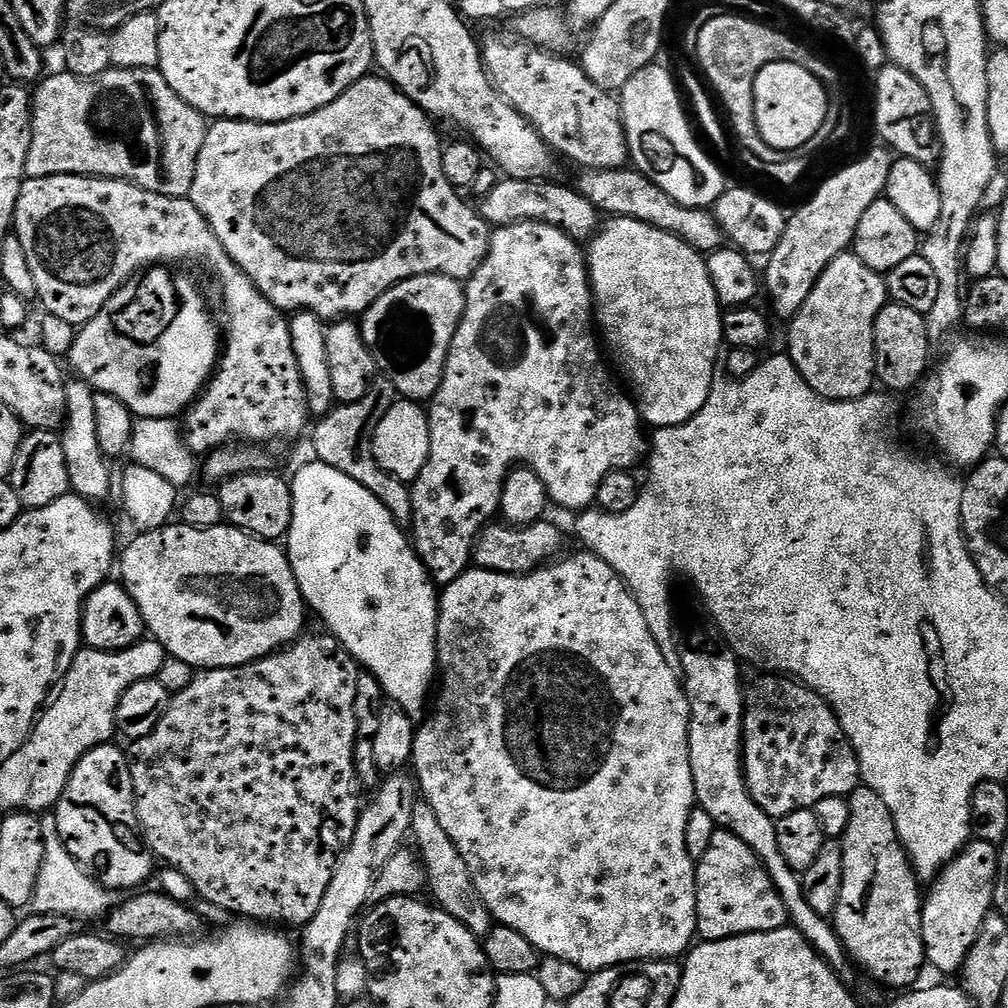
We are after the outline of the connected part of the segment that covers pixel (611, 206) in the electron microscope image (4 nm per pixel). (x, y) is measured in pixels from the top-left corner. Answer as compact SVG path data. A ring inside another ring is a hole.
M625 166L618 170L602 170L594 172L584 170L579 173L581 176L574 181L574 187L596 207L597 212L608 218L625 216L631 220L637 220L643 224L654 226L658 230L662 230L666 234L676 236L682 242L689 244L695 252L707 254L716 252L722 247L722 233L720 226L716 221L715 215L707 208L687 208L678 202L674 202L674 198L670 198L670 194L666 194L666 190L662 190L662 186L658 186L650 178L646 178L643 174L636 171L635 167Z

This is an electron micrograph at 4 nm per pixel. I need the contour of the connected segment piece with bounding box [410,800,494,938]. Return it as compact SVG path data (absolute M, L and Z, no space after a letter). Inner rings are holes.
M418 800L415 804L410 834L413 841L416 840L418 846L416 850L425 871L426 884L435 898L433 901L437 907L450 914L452 918L456 918L458 922L462 922L478 938L486 936L494 924L492 916L485 903L482 902L481 895L478 894L477 887L474 886L473 879L470 878L469 868L466 866L466 862L463 862L453 840L439 825L433 808L423 800Z

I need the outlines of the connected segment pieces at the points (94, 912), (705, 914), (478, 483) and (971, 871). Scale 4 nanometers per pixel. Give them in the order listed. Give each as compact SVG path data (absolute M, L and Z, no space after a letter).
M46 814L41 817L42 834L44 842L44 854L42 869L38 874L38 883L35 886L34 898L31 902L33 911L42 913L58 913L59 916L71 916L72 919L98 918L107 915L115 907L115 893L105 888L91 873L77 863L69 854L58 834L58 826L55 815Z
M717 830L710 838L710 847L696 864L696 930L701 941L729 940L731 936L741 936L751 932L769 932L785 927L789 923L788 911L782 898L772 884L770 874L764 864L733 832Z
M522 222L521 224L506 224L497 227L495 231L492 232L492 241L490 242L488 253L482 262L482 266L478 271L476 271L476 273L474 273L471 280L467 281L466 291L464 294L464 316L460 320L458 330L454 334L454 342L448 351L448 361L444 367L444 381L441 382L440 389L436 392L436 395L432 397L430 407L427 409L428 425L430 426L430 454L428 455L426 466L422 466L422 474L418 474L418 478L411 481L410 484L412 490L412 522L410 525L410 539L416 549L417 554L420 555L420 561L424 563L424 568L437 585L443 586L449 584L450 582L454 582L457 580L457 578L459 578L459 576L461 576L461 574L468 571L470 565L473 563L472 549L474 547L474 541L476 537L479 536L480 531L486 527L486 522L491 521L493 517L499 513L504 479L508 477L509 472L511 472L513 468L523 466L529 468L530 470L534 470L534 474L538 474L538 478L542 478L542 482L546 486L549 501L551 501L555 507L557 504L558 507L569 508L569 510L572 511L572 514L576 514L581 510L591 509L593 505L595 505L596 495L598 494L598 486L602 486L602 478L606 478L606 474L635 469L635 464L638 463L643 456L645 459L646 432L644 436L644 431L646 431L646 428L642 423L639 407L637 407L637 405L634 403L631 395L628 397L627 394L624 393L614 381L612 381L612 376L610 373L608 373L607 366L604 365L605 353L602 351L602 348L602 353L600 353L599 347L601 348L601 345L598 343L598 336L594 331L594 297L592 294L592 282L588 279L588 262L586 259L585 249L581 247L577 241L570 239L570 237L568 237L567 234L565 234L560 228L555 228L549 224L539 224L538 222Z
M971 839L954 859L940 871L932 890L923 897L920 929L924 958L944 976L955 977L966 962L966 954L982 930L982 922L993 911L996 898L996 875L1000 869L997 845Z

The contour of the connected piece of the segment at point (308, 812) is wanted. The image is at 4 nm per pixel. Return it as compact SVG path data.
M309 631L301 635L300 639L293 640L288 647L271 656L263 656L253 664L243 664L237 668L210 668L193 675L190 686L169 699L162 722L158 722L158 726L154 726L146 738L133 740L130 744L136 823L153 857L157 861L165 860L162 862L167 867L181 871L193 883L197 897L209 899L224 910L232 911L237 918L267 922L272 926L306 926L318 914L318 906L322 906L322 898L326 898L326 886L330 886L336 864L354 838L356 823L362 811L362 799L359 796L362 785L356 779L354 762L354 694L358 694L358 678L362 675L362 669L331 632L319 631Z

